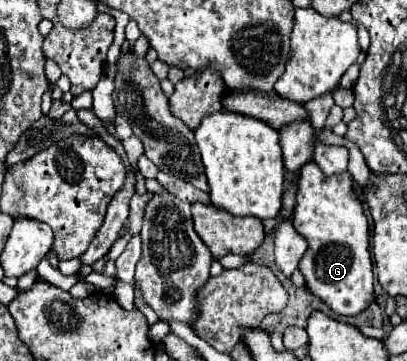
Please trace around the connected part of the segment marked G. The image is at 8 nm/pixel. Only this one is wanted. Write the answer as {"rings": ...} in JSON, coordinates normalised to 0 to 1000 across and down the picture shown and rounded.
{"rings":[[[757,449],[732,476],[732,532],[727,532],[727,571],[717,593],[722,632],[752,659],[757,693],[747,715],[737,720],[737,753],[747,759],[757,781],[757,803],[776,814],[791,837],[801,837],[826,870],[845,875],[875,875],[885,870],[914,831],[919,831],[919,731],[909,704],[909,632],[904,609],[894,598],[889,560],[880,554],[865,488],[855,476],[826,482],[826,488],[796,488],[796,476],[776,460],[776,449]]]}

